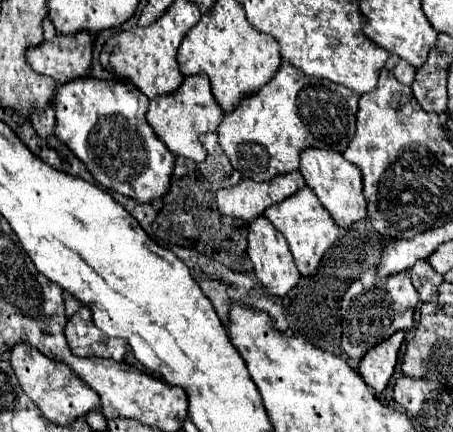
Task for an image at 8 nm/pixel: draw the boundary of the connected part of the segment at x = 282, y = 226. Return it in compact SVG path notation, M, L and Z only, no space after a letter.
M308 186L300 190L300 194L294 194L292 198L286 198L284 202L280 202L280 206L270 206L264 212L264 216L286 238L290 252L294 256L296 268L302 276L312 276L316 272L322 256L326 254L328 248L334 246L340 234L338 226L328 218L328 212L324 210L324 206L320 206L320 200L312 194L312 190L308 190Z

